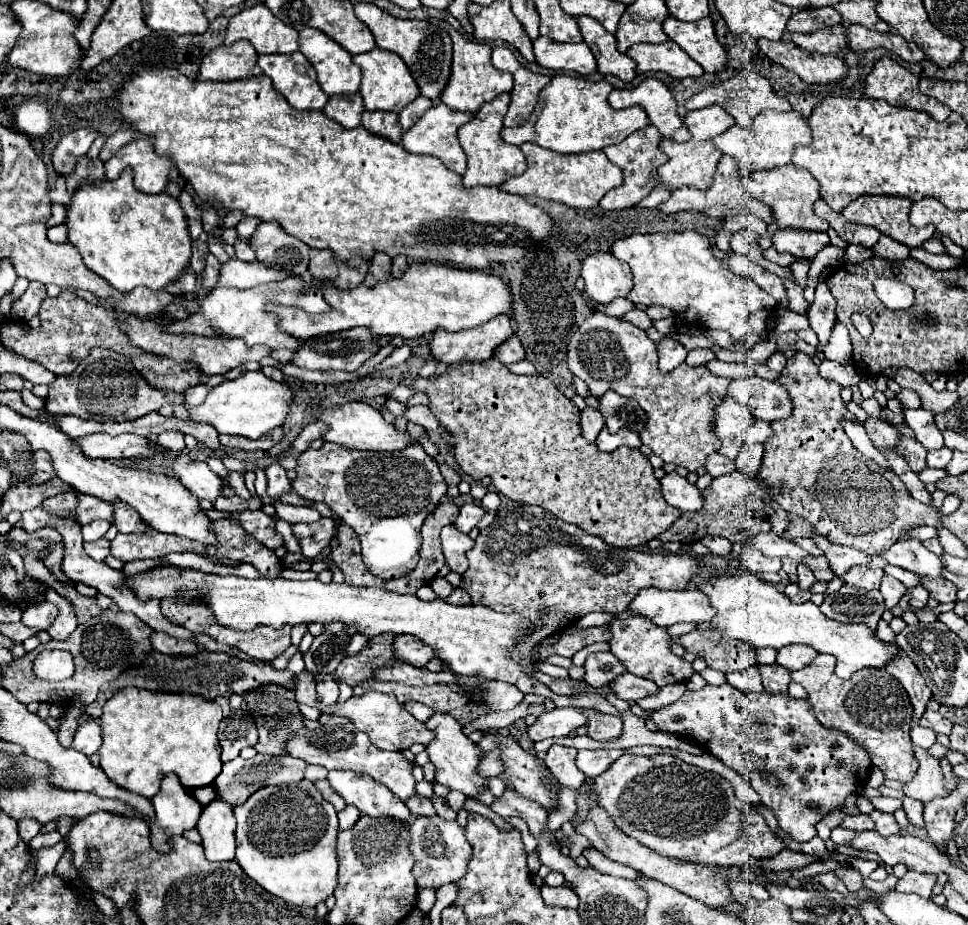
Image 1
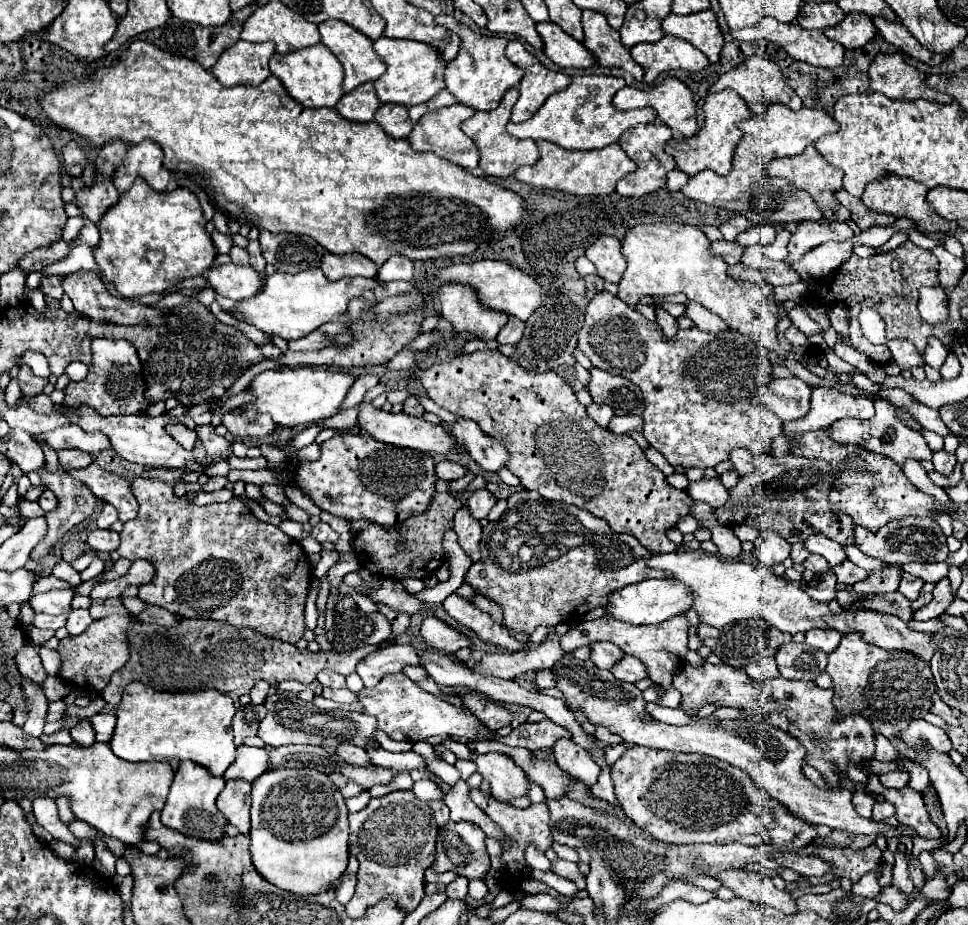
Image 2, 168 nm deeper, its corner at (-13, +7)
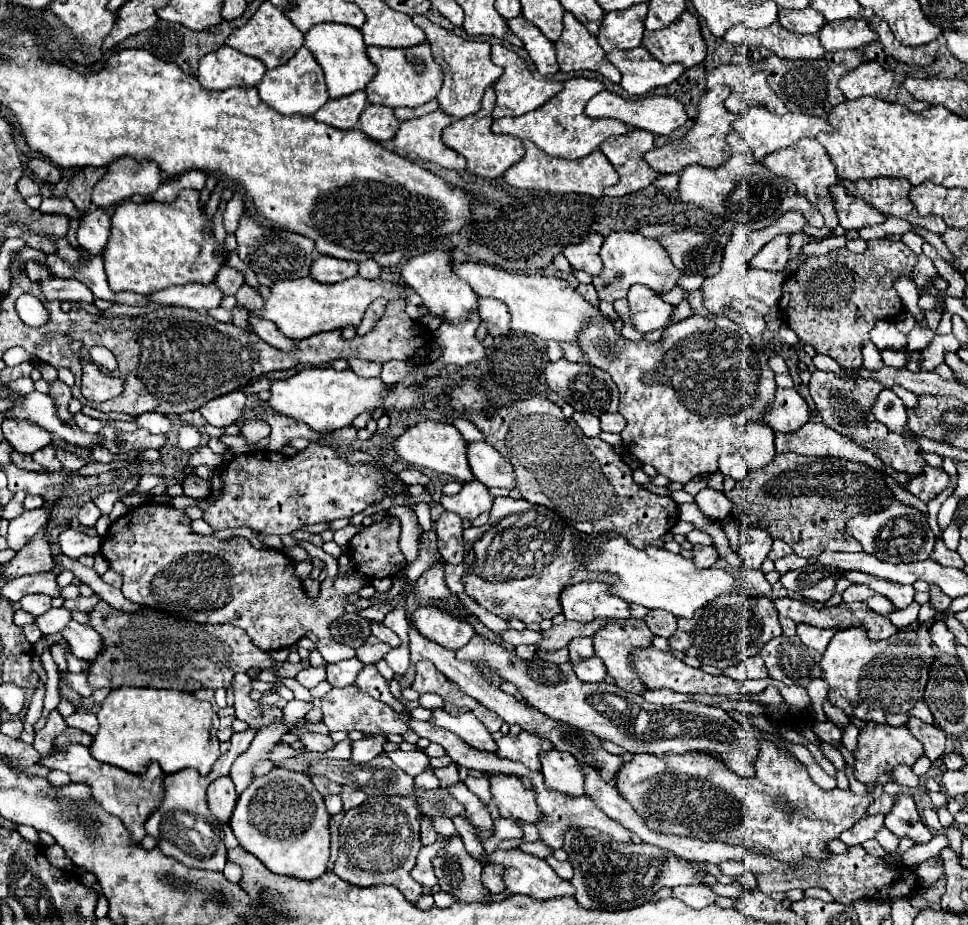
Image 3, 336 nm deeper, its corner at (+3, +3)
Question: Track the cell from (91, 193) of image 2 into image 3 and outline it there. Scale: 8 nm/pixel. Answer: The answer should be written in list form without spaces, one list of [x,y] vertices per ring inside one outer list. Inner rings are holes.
[[[92,206],[84,218],[80,218],[78,228],[78,242],[82,248],[90,250],[94,256],[102,254],[110,238],[110,216],[102,210]]]

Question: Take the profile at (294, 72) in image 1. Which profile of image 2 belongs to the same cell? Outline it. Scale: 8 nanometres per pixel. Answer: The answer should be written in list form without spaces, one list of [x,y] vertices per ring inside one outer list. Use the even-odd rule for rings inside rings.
[[[322,44],[308,46],[296,52],[288,52],[288,54],[274,54],[270,60],[270,70],[274,76],[280,78],[288,94],[306,108],[320,108],[320,106],[332,108],[344,94],[342,92],[342,78],[344,78],[342,66],[338,64],[336,56],[328,52],[328,48],[324,48]]]

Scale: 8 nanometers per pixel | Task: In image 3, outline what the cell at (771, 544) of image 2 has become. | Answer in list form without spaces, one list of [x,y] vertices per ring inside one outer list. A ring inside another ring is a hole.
[[[742,526],[740,528],[740,548],[738,554],[742,556],[744,564],[750,568],[760,568],[772,548],[772,538],[764,528],[758,526]]]

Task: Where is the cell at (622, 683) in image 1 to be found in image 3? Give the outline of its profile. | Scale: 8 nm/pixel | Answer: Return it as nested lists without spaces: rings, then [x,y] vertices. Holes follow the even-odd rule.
[[[598,656],[580,660],[580,662],[572,662],[572,668],[574,668],[574,674],[578,676],[578,680],[582,680],[582,682],[600,682],[606,678],[606,668]]]

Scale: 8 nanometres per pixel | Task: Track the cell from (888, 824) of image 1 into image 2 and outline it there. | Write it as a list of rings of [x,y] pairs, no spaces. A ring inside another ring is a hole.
[[[870,774],[865,787],[869,791],[879,792],[896,808],[896,820],[904,826],[910,826],[918,832],[920,838],[940,838],[940,830],[932,824],[928,810],[924,806],[922,794],[912,788],[886,789],[882,786],[878,777]]]

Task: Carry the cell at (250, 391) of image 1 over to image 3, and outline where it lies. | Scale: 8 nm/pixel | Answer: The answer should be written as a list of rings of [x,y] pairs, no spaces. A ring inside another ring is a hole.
[[[304,368],[288,380],[276,380],[270,388],[272,396],[268,404],[276,412],[308,424],[316,432],[332,432],[348,426],[358,414],[366,410],[380,408],[384,410],[384,414],[412,410],[418,404],[422,404],[428,394],[426,388],[418,384],[414,386],[396,384],[388,396],[382,396],[384,390],[386,390],[386,384],[380,378],[360,378],[350,368],[342,372],[336,372],[332,368]]]

